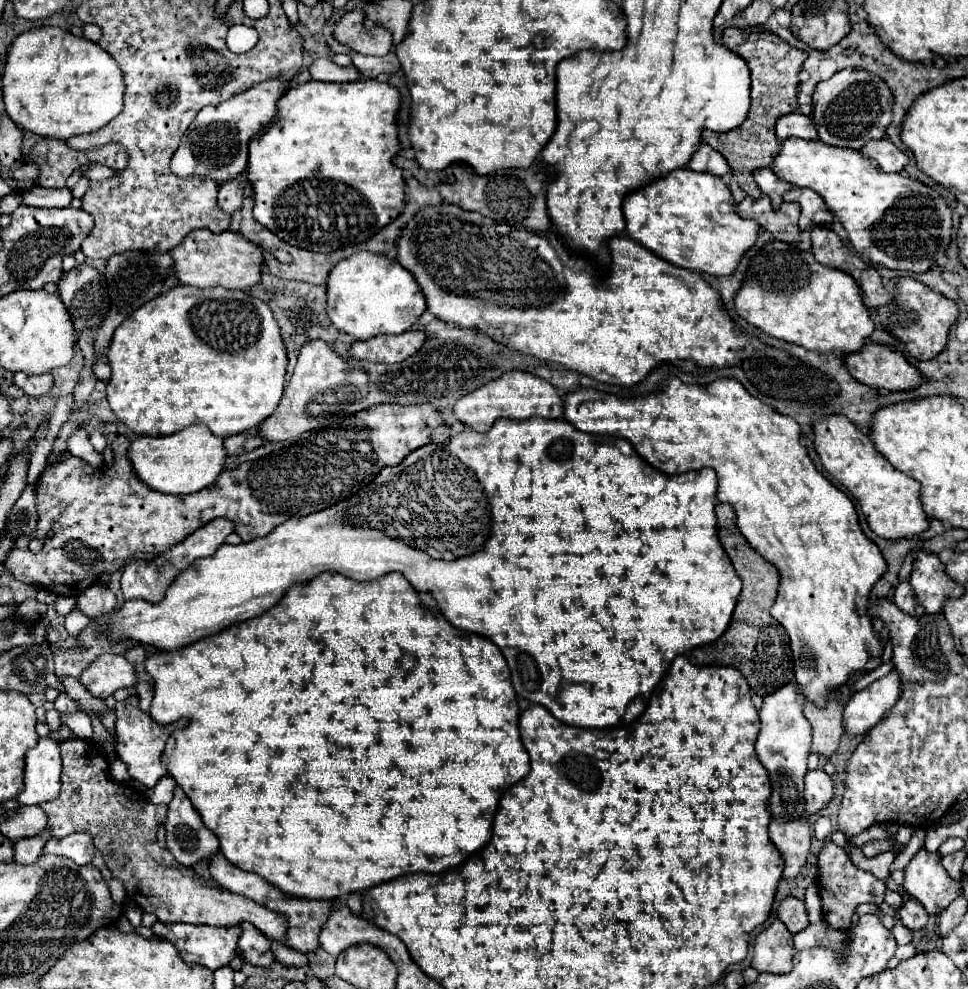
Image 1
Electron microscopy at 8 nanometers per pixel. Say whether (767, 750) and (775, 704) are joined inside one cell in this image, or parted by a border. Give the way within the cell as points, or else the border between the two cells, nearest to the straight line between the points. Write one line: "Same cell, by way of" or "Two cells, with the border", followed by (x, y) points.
Same cell, by way of (773, 727)

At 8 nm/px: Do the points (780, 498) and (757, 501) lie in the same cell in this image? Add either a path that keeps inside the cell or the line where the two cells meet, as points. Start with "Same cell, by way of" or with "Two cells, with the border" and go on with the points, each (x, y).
Same cell, by way of (768, 497)

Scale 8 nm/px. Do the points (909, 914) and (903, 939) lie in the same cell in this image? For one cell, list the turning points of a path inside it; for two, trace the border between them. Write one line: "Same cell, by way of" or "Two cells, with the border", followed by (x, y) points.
Two cells, with the border (897, 915), (899, 917), (899, 920), (902, 922), (902, 925), (905, 925), (910, 931), (913, 932)

